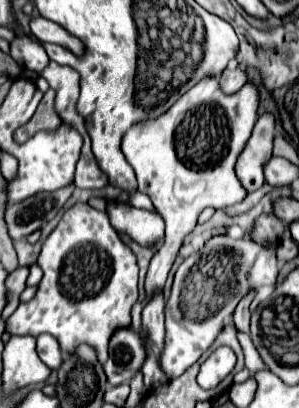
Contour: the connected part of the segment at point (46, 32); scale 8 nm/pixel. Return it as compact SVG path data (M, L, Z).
M42 16L32 18L30 30L42 42L52 42L52 44L64 46L64 48L68 48L68 50L71 50L77 56L81 56L84 52L82 42L74 34L70 34L66 28L58 26L56 22L44 20Z

